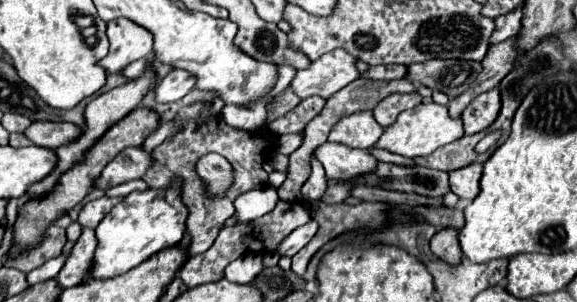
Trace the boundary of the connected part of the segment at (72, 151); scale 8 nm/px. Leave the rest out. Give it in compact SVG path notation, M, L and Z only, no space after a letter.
M146 70L144 76L140 76L140 78L136 78L136 80L130 80L130 82L126 82L124 86L112 88L112 90L108 90L106 94L94 98L94 100L86 106L86 130L82 132L82 136L80 136L74 144L68 144L68 148L56 148L56 152L58 152L58 168L54 168L54 172L52 172L46 180L42 180L42 184L30 188L30 192L26 194L26 198L40 198L40 196L48 194L48 192L52 190L52 186L56 184L58 174L66 172L72 164L80 162L80 160L82 160L82 154L84 154L84 152L86 152L86 150L88 150L88 148L90 148L90 146L112 126L112 124L116 124L120 118L124 118L128 112L132 112L132 110L140 104L142 96L152 88L154 82L156 82L154 72L152 72L152 70Z

